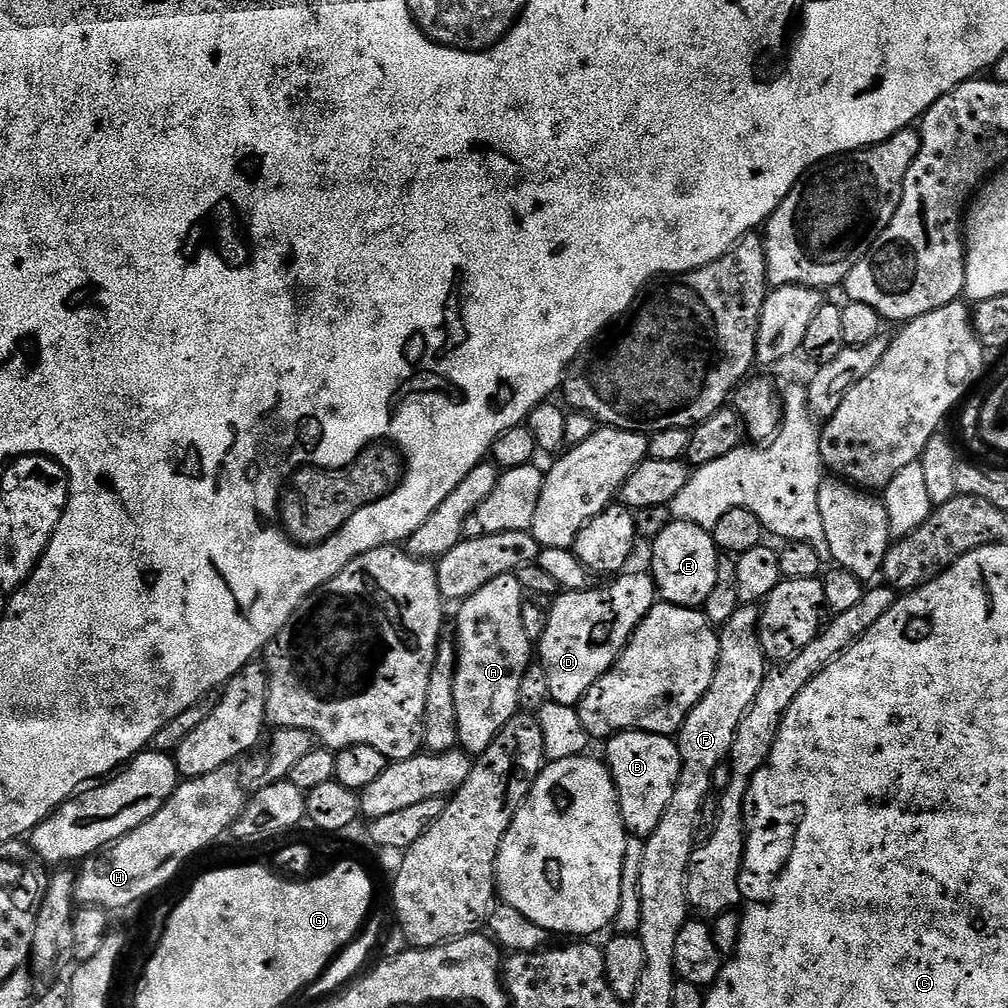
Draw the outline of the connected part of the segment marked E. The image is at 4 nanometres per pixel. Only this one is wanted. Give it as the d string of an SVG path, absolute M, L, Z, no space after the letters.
M673 519L672 523L666 526L666 530L662 530L662 534L658 534L658 538L651 541L650 548L652 548L650 575L656 582L659 599L663 603L677 604L683 608L700 608L706 602L706 598L710 598L714 582L718 582L718 562L721 553L717 549L711 531L689 521Z

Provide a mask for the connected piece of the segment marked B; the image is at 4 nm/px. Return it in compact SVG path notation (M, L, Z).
M617 732L607 741L606 763L612 771L614 786L620 803L620 813L629 833L647 838L658 830L670 798L680 777L680 746L673 737L659 736L653 732Z

